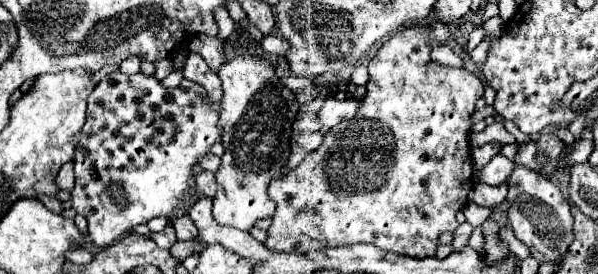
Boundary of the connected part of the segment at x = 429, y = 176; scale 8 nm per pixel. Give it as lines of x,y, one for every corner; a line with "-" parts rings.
407,27
399,33
395,33
389,41
383,43
379,53
371,59
369,63
369,83
367,83
367,95
361,101
363,107
359,109
359,115
349,119
347,123
339,123
331,127
323,139
323,143
293,171
289,171
283,179
273,181
269,187
269,195
277,205
277,211
273,215
273,223
267,229
267,239
265,247
269,251
279,251
279,253
315,253
325,247
343,247
343,245
353,245
353,243
369,243
375,245
383,251
395,253
395,255
407,255
407,257
435,257
435,249
439,243
439,235
445,231
455,231
457,229
457,211
467,205
467,195
473,189
473,161
471,161
471,147
469,147
469,125
471,125
471,115
475,113
475,103
483,95
483,83
479,77
469,73
467,69
453,69
453,67
443,67
435,61
431,61
431,45
429,45
429,29
427,27

